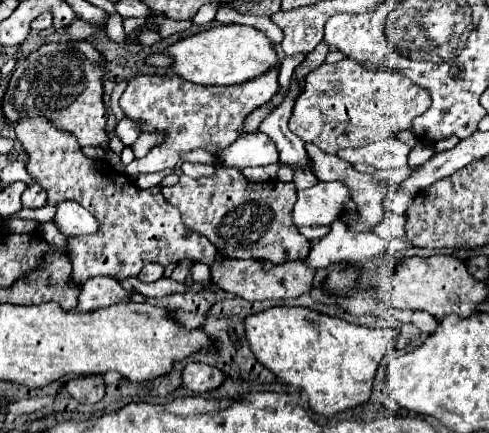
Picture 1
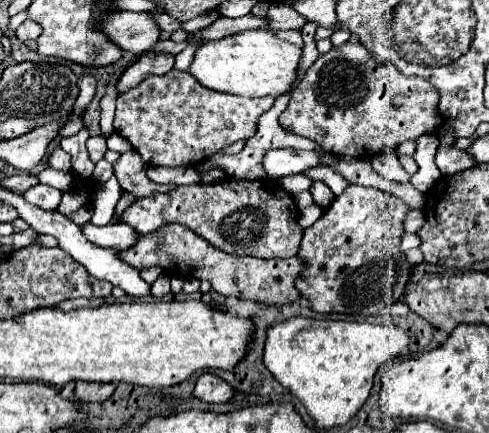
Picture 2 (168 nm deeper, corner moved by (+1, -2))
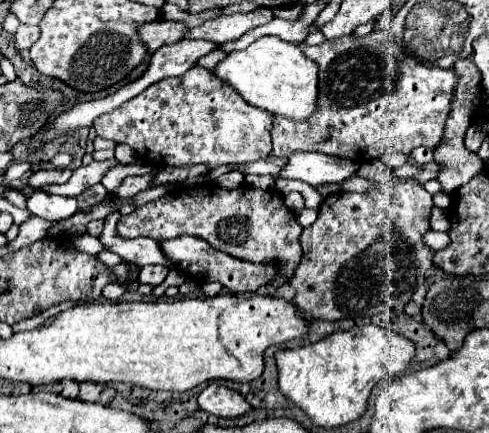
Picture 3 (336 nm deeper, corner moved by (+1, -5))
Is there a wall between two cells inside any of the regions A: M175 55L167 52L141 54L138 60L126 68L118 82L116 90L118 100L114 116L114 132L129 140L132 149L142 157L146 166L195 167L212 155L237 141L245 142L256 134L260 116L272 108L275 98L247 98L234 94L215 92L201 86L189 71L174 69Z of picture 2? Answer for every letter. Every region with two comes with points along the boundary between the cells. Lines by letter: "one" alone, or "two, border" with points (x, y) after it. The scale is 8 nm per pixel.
A: two, border (173, 69), (161, 75), (148, 75), (135, 87), (125, 91), (118, 97)

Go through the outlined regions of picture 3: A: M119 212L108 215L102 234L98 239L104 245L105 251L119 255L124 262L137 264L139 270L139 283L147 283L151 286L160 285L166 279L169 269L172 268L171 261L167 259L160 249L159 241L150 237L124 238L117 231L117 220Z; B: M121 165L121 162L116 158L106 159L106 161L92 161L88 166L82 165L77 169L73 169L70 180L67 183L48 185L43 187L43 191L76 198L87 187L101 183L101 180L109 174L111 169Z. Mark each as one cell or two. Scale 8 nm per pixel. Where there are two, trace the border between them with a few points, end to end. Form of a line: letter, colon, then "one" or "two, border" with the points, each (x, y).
A: two, border (169, 268), (163, 264), (145, 264), (138, 269)
B: one

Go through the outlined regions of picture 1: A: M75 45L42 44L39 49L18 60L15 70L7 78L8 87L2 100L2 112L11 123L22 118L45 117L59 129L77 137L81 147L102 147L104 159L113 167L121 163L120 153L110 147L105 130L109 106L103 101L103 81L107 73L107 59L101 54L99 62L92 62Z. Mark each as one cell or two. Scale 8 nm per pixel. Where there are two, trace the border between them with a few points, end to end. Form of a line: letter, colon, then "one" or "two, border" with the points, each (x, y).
A: one

